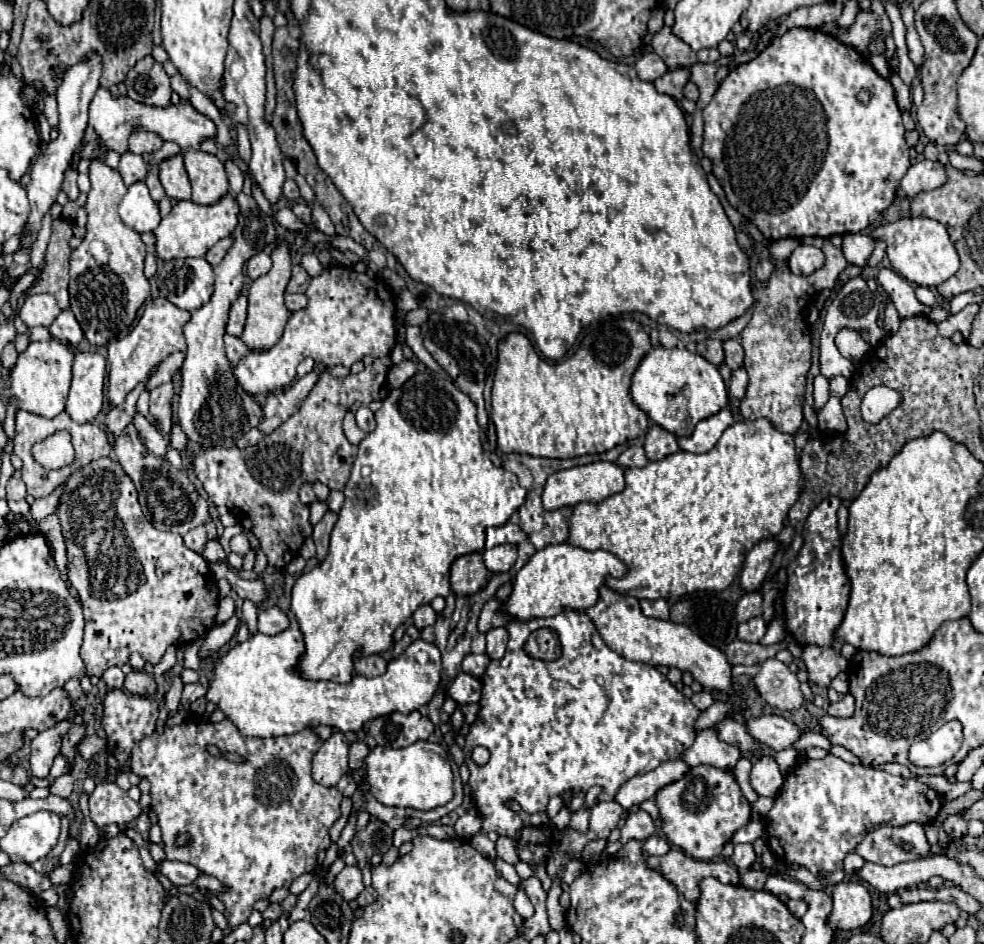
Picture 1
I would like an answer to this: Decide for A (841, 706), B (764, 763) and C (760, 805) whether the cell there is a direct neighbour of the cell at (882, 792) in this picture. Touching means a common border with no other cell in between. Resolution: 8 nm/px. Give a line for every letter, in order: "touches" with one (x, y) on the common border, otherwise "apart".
A: apart
B: touches (780, 789)
C: touches (770, 809)

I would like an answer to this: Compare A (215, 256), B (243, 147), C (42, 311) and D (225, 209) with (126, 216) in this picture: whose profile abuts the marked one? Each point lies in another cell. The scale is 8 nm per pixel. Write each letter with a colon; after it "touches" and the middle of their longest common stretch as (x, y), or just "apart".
A: apart
B: apart
C: apart
D: touches (157, 226)

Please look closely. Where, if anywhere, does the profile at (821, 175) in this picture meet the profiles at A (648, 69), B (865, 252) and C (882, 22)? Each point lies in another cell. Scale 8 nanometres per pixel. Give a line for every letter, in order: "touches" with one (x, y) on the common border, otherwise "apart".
A: apart
B: touches (854, 232)
C: touches (849, 46)

